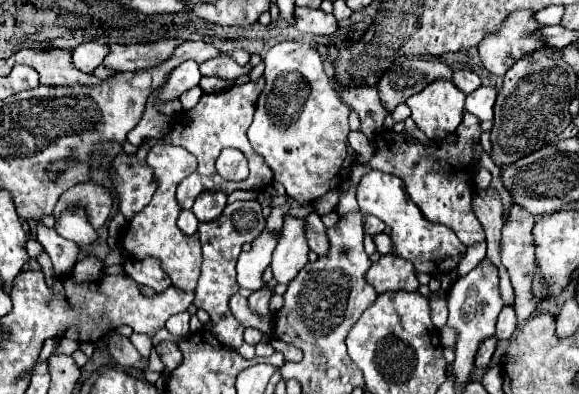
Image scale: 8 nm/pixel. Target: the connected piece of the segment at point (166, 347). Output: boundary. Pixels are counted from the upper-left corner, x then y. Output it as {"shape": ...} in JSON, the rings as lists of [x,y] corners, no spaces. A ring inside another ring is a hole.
{"shape":[[[162,341],[156,349],[158,349],[158,353],[160,353],[160,357],[162,357],[164,365],[166,365],[166,373],[174,371],[180,365],[182,353],[180,353],[180,349],[178,349],[178,345],[174,341]]]}

